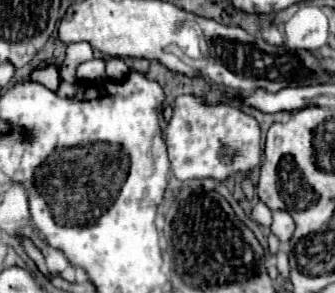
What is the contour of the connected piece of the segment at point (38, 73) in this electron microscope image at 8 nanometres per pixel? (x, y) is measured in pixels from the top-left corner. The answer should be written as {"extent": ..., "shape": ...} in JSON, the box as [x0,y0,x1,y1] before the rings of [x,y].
{"extent":[29,64,61,90],"shape":[[[47,64],[43,68],[35,68],[31,74],[29,74],[29,80],[33,82],[39,82],[43,84],[45,88],[49,90],[57,90],[59,88],[59,82],[61,82],[61,76],[59,76],[59,66],[57,64]]]}

